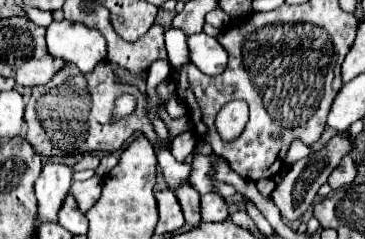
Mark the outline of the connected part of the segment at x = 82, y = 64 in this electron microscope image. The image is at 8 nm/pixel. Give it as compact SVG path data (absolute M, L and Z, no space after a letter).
M53 21L47 27L47 51L67 63L75 63L83 73L93 71L105 59L105 39L101 31L83 23Z

